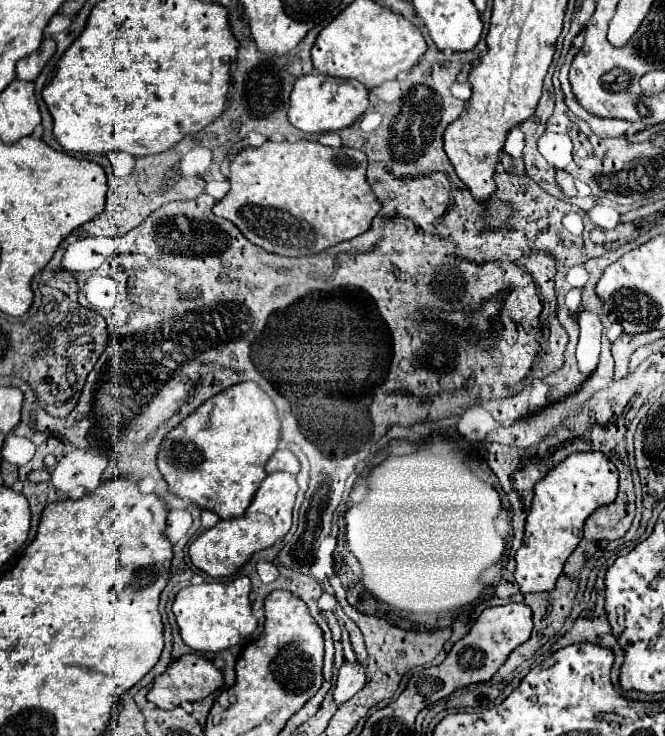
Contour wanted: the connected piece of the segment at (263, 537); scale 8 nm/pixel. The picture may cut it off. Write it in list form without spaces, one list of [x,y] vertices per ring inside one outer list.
[[[288,472],[268,474],[262,480],[250,506],[246,508],[244,516],[220,520],[216,526],[212,526],[210,530],[204,530],[190,544],[188,554],[190,554],[192,564],[214,578],[234,576],[238,568],[244,566],[252,558],[254,552],[270,548],[272,544],[276,544],[288,534],[290,524],[292,524],[292,508],[294,508],[296,492],[298,492],[298,484],[296,484],[294,474],[288,474]]]

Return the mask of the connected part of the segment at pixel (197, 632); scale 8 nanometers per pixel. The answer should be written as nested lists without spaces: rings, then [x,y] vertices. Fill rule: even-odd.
[[[238,576],[230,582],[208,582],[182,588],[172,604],[176,624],[184,644],[196,652],[220,652],[236,646],[242,638],[256,630],[256,618],[250,608],[250,578]]]

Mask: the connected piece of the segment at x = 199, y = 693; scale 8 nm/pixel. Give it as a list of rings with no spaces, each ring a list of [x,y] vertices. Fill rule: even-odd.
[[[184,654],[180,656],[178,660],[174,660],[164,674],[160,674],[152,688],[148,690],[146,698],[150,702],[154,702],[158,708],[164,708],[164,710],[170,710],[170,708],[176,708],[180,706],[180,702],[196,702],[196,700],[202,700],[206,698],[208,694],[216,692],[220,686],[224,684],[224,678],[222,678],[222,672],[210,662],[206,660],[204,656],[200,654]]]

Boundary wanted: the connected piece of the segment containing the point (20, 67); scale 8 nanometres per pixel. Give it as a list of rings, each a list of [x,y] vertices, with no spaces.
[[[44,40],[36,52],[28,54],[26,58],[22,58],[16,64],[16,80],[24,80],[24,82],[36,80],[36,76],[40,74],[44,64],[50,60],[54,50],[56,50],[56,42],[54,40]]]

